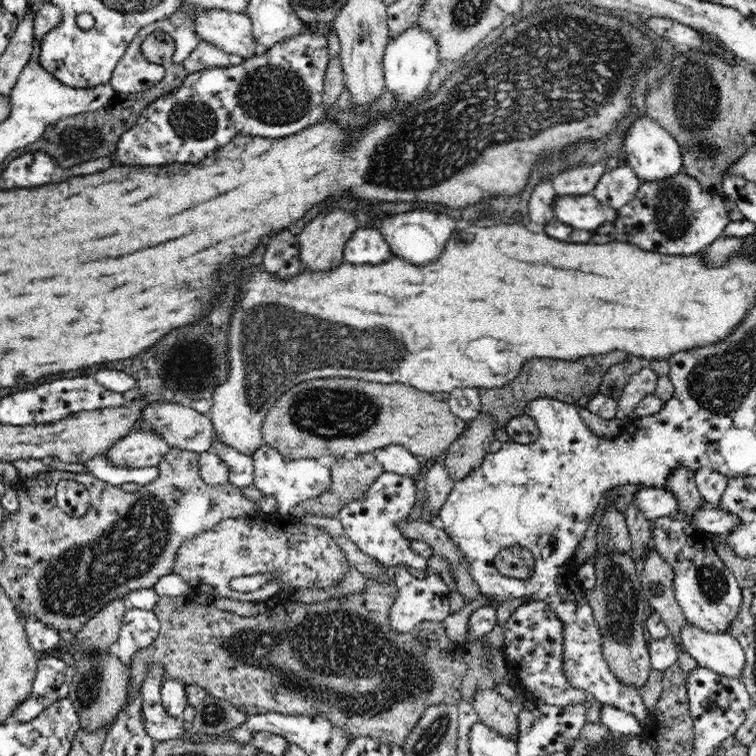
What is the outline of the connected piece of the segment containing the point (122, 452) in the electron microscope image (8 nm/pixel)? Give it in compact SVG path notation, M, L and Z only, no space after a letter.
M131 430L104 455L114 466L120 468L146 468L157 467L168 450L168 443L161 434L156 434L153 430Z

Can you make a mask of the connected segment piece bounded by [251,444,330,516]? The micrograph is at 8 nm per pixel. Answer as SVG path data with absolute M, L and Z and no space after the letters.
M264 444L253 455L253 484L265 495L272 495L277 500L276 512L286 516L290 507L308 498L316 497L328 490L330 486L330 467L322 466L318 459L284 459L278 449Z

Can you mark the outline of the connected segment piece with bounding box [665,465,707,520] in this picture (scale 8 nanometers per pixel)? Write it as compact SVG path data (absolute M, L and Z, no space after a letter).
M680 465L667 476L665 489L678 498L678 511L686 513L686 520L698 510L706 508L706 502L695 483L694 471Z

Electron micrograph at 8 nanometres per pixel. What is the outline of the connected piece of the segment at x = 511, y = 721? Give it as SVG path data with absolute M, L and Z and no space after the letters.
M476 689L473 696L473 709L479 720L499 736L519 736L518 708L505 699L496 689Z

